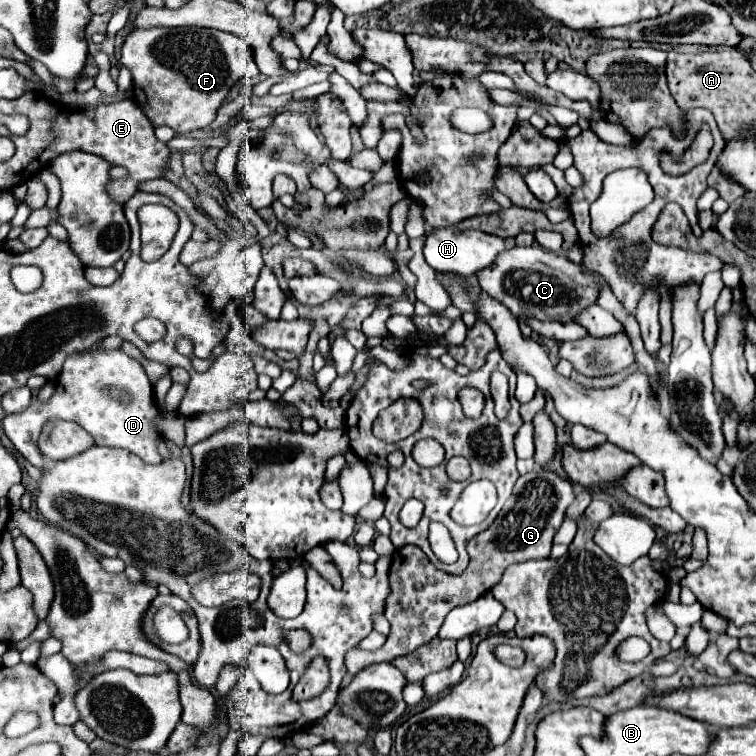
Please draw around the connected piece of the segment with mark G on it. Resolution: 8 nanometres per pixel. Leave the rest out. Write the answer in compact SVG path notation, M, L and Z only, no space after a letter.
M534 469L522 477L518 477L512 497L502 507L496 521L478 537L470 541L470 565L462 575L448 575L442 569L436 569L426 553L416 545L406 545L392 555L390 565L390 595L386 601L386 619L390 621L390 633L386 643L368 653L358 653L352 649L346 653L346 667L352 675L358 669L368 665L390 661L398 655L412 653L420 645L426 645L438 635L446 615L458 607L476 601L486 591L490 591L502 577L504 569L530 559L546 559L550 555L552 537L560 529L564 511L574 501L572 483L554 471L548 469Z

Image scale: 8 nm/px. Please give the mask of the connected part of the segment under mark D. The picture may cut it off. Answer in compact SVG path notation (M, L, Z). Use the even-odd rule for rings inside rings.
M92 347L84 353L68 355L56 381L58 381L56 391L48 401L40 401L34 397L32 403L28 405L28 409L24 409L20 413L4 415L4 419L2 419L4 433L8 435L12 445L18 449L18 453L22 453L22 457L28 459L34 467L38 467L38 469L46 467L46 461L38 451L36 439L40 435L42 425L48 419L74 421L94 437L96 445L126 449L126 451L138 455L148 465L162 463L162 457L158 453L160 433L156 431L156 421L158 421L160 409L158 409L154 393L152 393L152 383L148 381L144 367L136 359L124 355L122 349L106 351L100 347ZM108 385L128 391L128 395L132 397L132 403L124 405L120 401L106 397L104 387L108 387Z

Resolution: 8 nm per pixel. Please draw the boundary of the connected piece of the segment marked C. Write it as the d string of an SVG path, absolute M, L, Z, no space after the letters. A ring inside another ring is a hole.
M510 247L496 257L490 269L482 269L476 277L482 291L504 303L516 317L528 315L542 321L572 321L574 315L592 305L598 295L598 283L592 277L584 277L576 263L542 247Z

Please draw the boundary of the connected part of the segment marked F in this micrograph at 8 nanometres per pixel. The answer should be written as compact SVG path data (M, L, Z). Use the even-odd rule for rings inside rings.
M134 27L122 45L122 65L132 73L134 103L158 127L168 125L184 135L208 127L228 91L246 77L258 77L250 45L232 33L198 27Z

